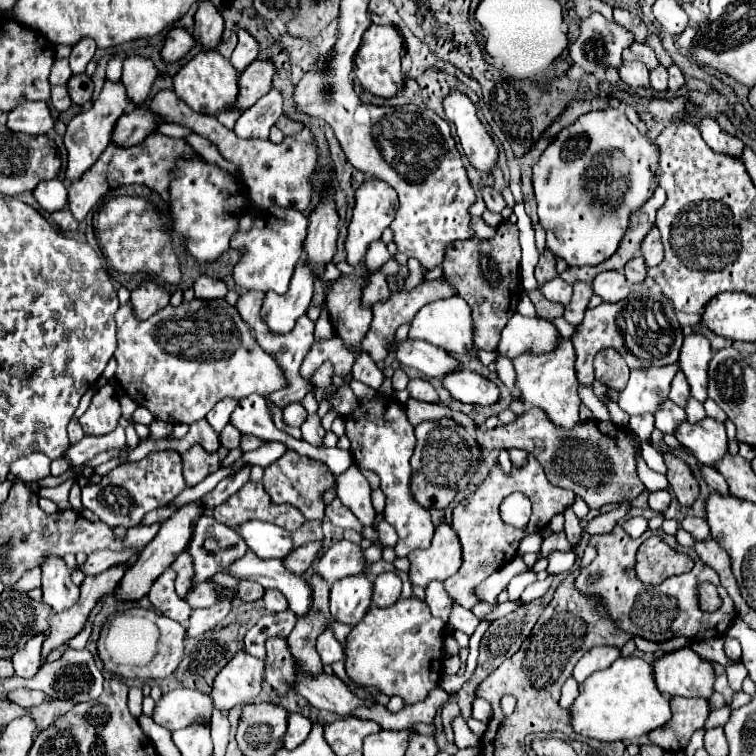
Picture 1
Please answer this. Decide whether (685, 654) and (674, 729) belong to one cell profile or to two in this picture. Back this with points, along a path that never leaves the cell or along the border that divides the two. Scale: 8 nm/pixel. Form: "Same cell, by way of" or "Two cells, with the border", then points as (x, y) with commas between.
Two cells, with the border (669, 698), (675, 696), (687, 698), (703, 697), (708, 700)

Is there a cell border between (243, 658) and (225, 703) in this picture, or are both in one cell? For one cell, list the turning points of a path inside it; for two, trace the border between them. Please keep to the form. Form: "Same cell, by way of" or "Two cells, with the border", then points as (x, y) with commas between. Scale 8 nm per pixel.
Same cell, by way of (235, 680)

